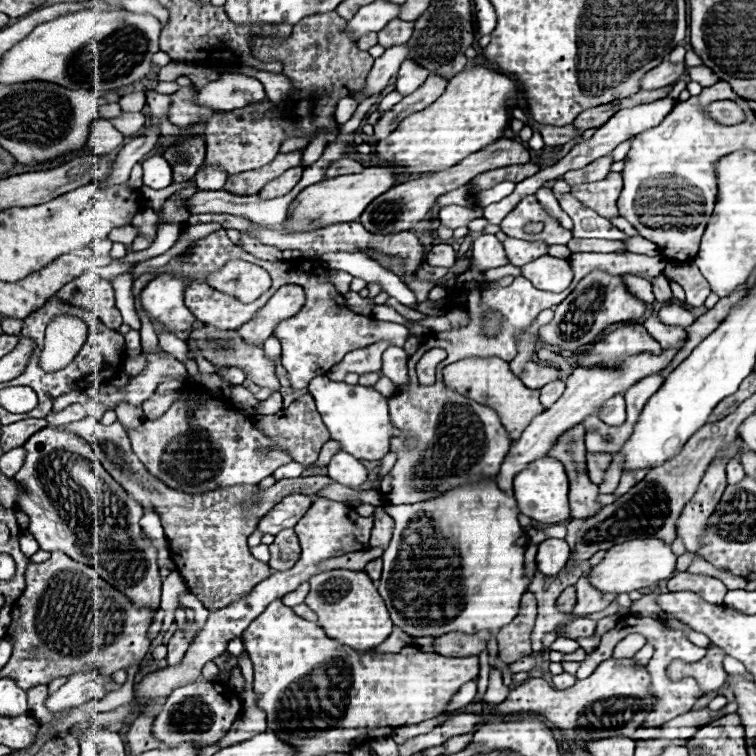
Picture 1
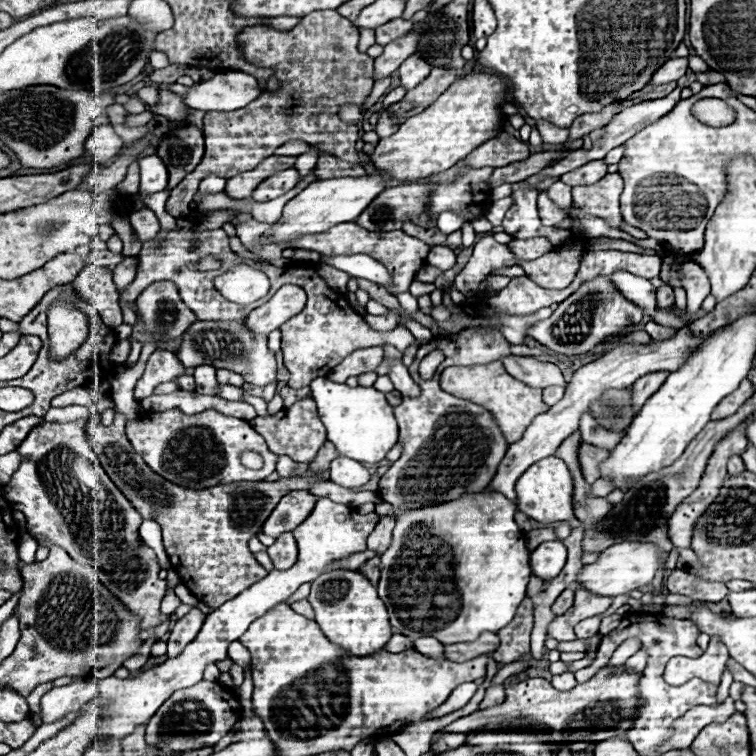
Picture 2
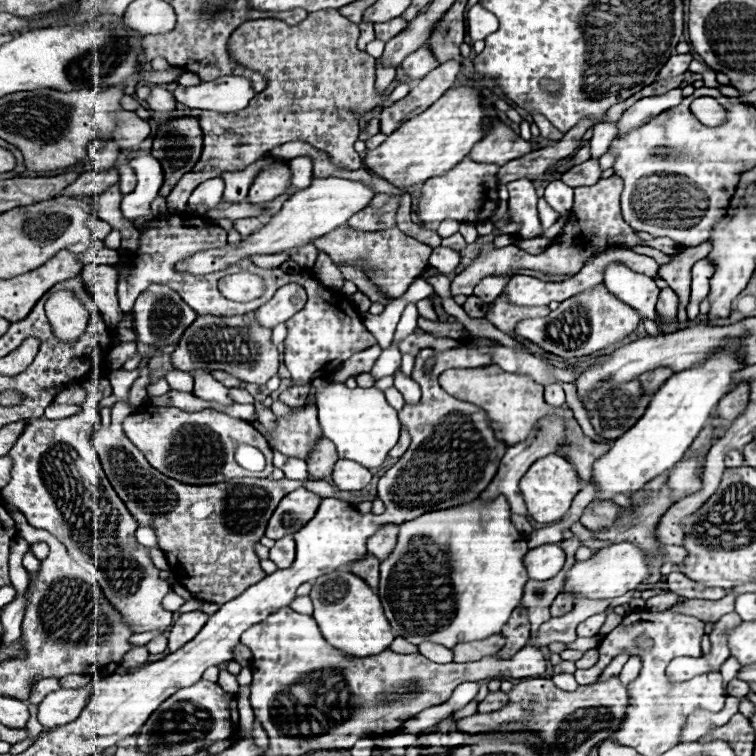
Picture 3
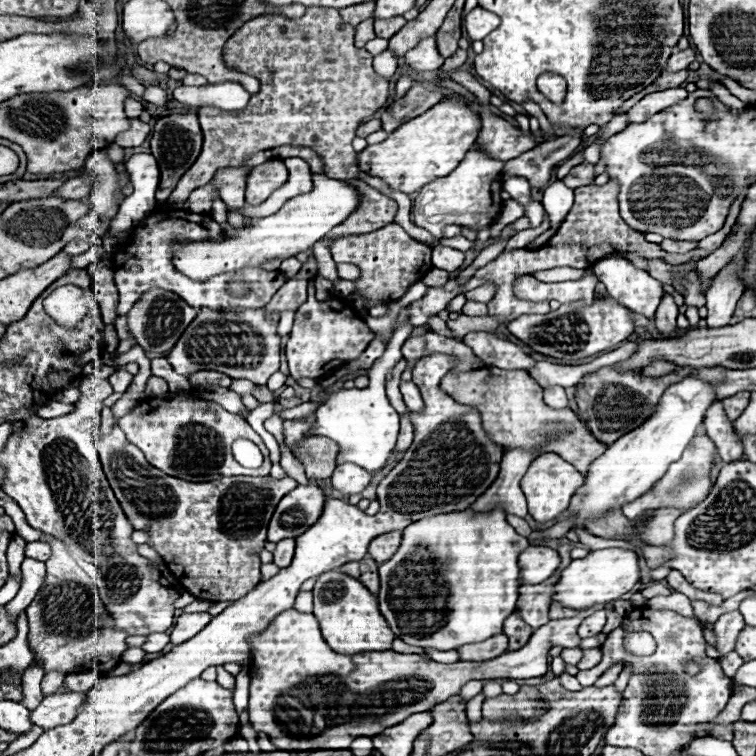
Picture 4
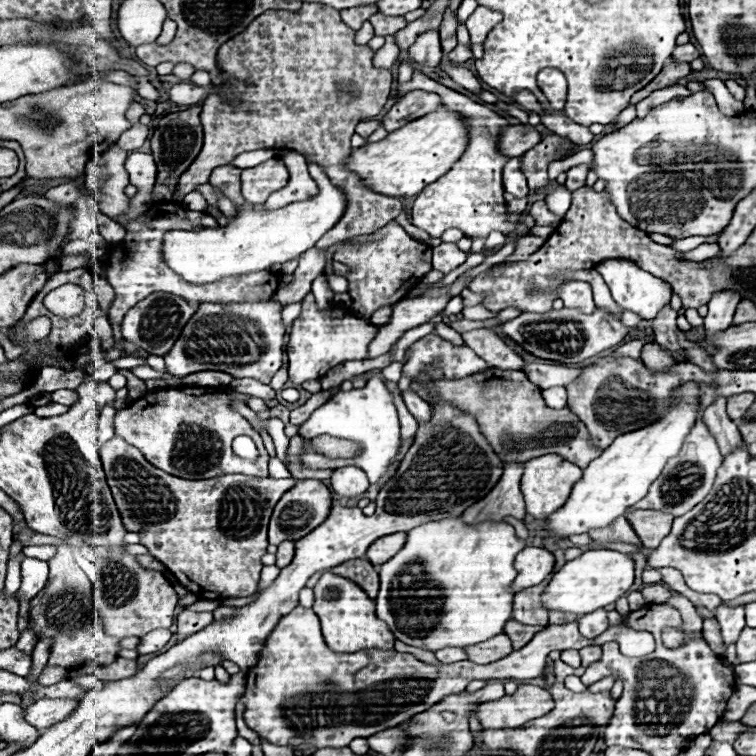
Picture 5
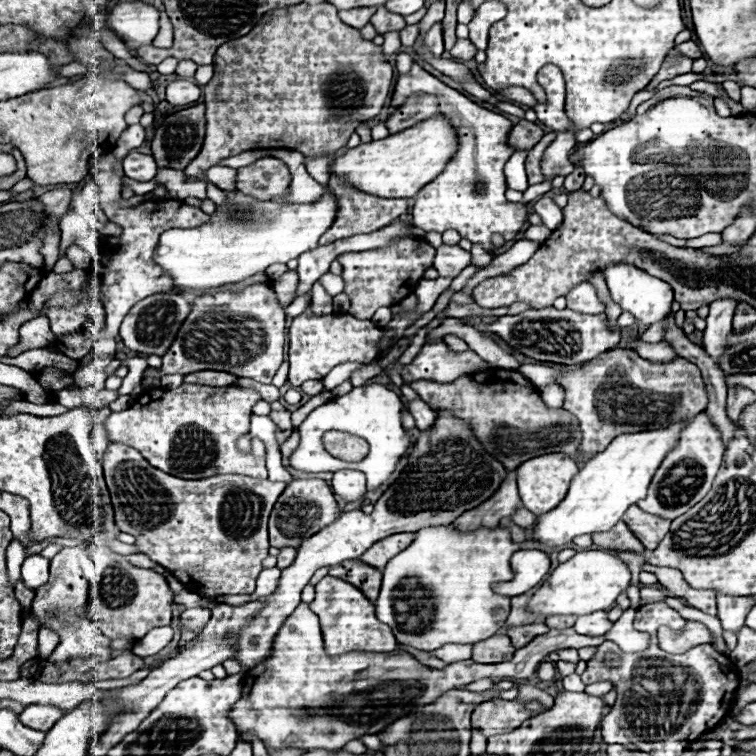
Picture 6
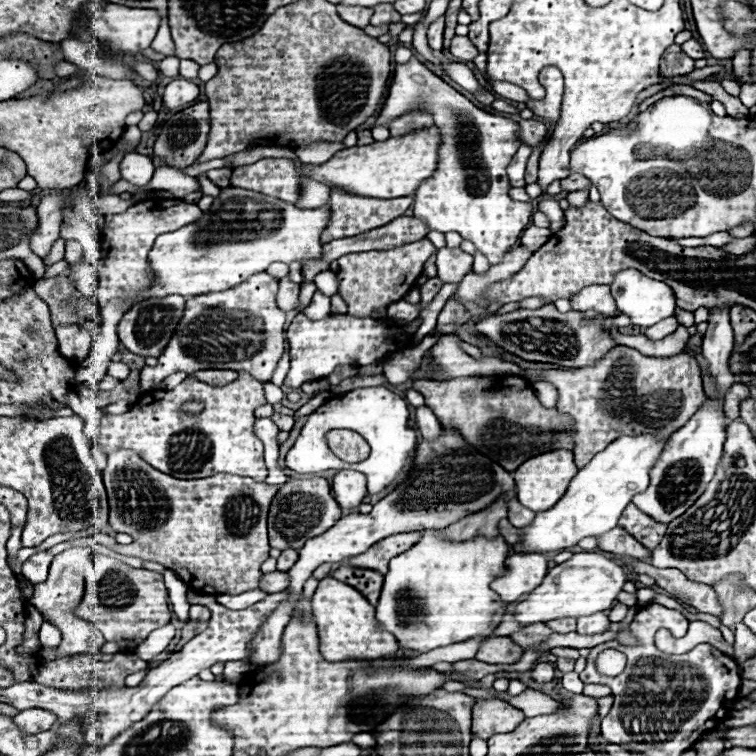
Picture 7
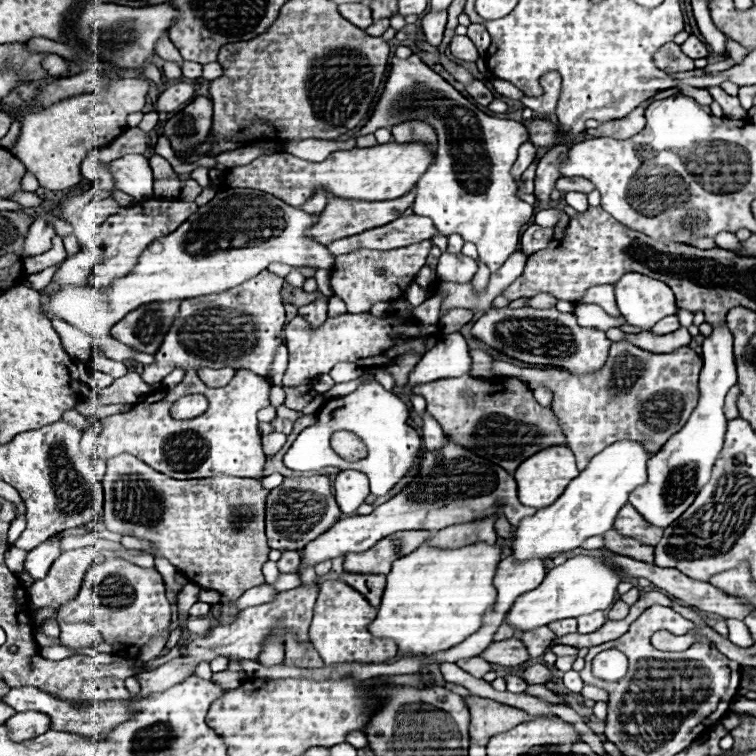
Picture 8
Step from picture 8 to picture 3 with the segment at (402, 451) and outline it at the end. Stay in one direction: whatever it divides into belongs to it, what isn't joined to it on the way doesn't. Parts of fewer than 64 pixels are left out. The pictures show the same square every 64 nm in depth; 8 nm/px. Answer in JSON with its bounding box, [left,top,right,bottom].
[312,304,418,468]

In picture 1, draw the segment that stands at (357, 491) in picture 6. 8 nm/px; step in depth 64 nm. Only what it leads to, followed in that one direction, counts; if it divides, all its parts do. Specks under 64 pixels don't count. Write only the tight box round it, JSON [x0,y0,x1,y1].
[328,450,368,488]

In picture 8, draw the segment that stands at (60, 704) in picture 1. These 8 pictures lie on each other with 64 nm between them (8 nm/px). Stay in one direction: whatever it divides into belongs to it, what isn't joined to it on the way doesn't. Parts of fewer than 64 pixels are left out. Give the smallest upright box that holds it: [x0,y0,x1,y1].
[6,712,50,740]

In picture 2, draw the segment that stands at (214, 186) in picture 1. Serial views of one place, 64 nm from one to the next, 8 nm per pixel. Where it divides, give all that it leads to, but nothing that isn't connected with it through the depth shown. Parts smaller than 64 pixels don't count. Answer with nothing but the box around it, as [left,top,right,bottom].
[194,176,226,202]

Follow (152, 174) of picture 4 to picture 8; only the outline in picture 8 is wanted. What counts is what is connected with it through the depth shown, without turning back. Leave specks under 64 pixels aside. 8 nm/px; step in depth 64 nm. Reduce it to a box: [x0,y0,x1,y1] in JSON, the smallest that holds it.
[110,156,154,202]

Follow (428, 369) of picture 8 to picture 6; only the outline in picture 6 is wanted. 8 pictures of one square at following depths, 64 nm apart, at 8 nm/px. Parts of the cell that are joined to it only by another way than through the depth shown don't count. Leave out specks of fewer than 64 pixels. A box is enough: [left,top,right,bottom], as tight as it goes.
[558,348,708,454]

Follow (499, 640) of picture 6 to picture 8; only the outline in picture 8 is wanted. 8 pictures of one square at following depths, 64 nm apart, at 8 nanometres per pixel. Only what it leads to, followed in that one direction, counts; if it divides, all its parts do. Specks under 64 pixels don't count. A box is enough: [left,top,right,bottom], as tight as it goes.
[480,638,528,666]

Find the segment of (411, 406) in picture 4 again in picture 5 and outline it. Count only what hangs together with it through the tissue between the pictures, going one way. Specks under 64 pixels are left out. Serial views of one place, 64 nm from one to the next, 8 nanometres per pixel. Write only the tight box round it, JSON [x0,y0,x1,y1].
[402,388,430,420]

